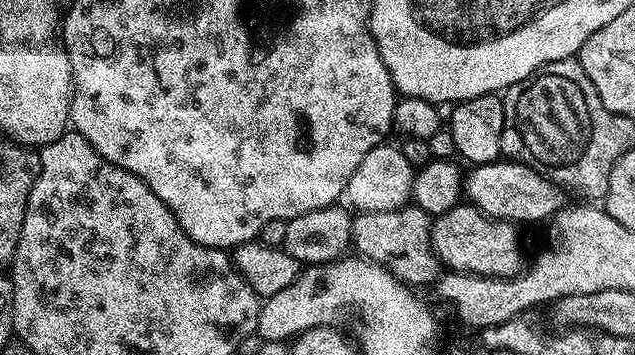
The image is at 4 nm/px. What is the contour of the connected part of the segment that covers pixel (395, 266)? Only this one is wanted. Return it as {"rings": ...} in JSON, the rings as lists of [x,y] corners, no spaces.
{"rings":[[[415,204],[402,206],[391,212],[361,212],[353,218],[352,249],[360,257],[370,261],[375,266],[381,266],[389,274],[394,274],[397,281],[410,287],[425,286],[436,283],[439,277],[439,259],[433,252],[433,224],[426,210],[420,210]]]}

